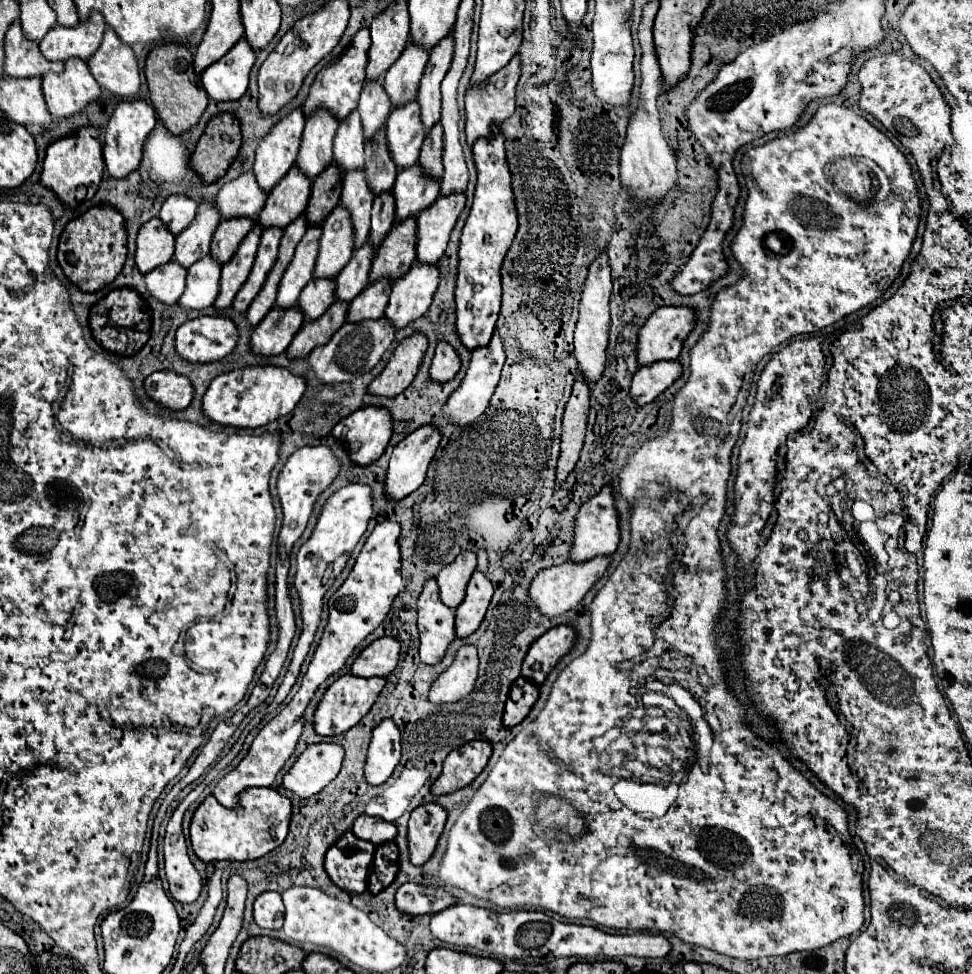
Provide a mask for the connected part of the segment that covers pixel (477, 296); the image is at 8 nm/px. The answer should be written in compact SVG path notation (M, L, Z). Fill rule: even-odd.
M494 127L492 139L476 141L472 153L478 181L474 191L474 203L460 237L456 281L456 331L462 345L470 351L474 351L476 347L486 347L494 333L502 295L500 265L518 229L514 195L510 189L510 173L504 155L504 135L500 133L500 127Z

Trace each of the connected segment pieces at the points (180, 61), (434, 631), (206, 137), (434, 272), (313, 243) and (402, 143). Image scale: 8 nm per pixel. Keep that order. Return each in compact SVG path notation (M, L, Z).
M178 45L154 47L146 59L146 81L152 107L156 109L160 121L168 125L168 131L172 131L174 135L182 135L184 131L196 127L208 107L208 93L202 89L192 71L192 53Z
M428 579L418 599L420 659L426 665L438 663L450 641L454 641L454 611L440 599L436 579Z
M228 113L216 115L216 119L208 123L192 153L192 171L196 171L204 183L214 183L226 175L238 149L240 123Z
M414 263L410 271L392 283L390 303L386 307L386 319L392 327L404 329L420 319L432 301L438 287L438 267Z
M308 227L306 235L296 247L296 253L286 267L286 273L282 275L278 295L276 295L276 307L290 309L298 305L298 295L306 287L306 283L312 279L314 263L318 257L318 241L322 235L322 227Z
M416 101L390 113L386 123L386 139L396 169L412 167L416 163L424 135L426 131L422 127L420 107Z

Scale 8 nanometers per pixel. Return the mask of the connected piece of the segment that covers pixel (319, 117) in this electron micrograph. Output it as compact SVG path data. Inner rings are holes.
M316 111L306 119L296 167L314 181L332 163L332 141L338 129L338 121L328 111Z

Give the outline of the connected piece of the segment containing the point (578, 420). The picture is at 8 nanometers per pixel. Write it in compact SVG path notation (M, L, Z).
M582 373L574 379L572 385L572 395L566 403L564 417L562 417L562 445L560 445L560 459L558 459L558 469L556 469L556 485L564 483L568 473L574 469L584 435L586 435L586 419L588 419L588 399L590 399L590 389Z

